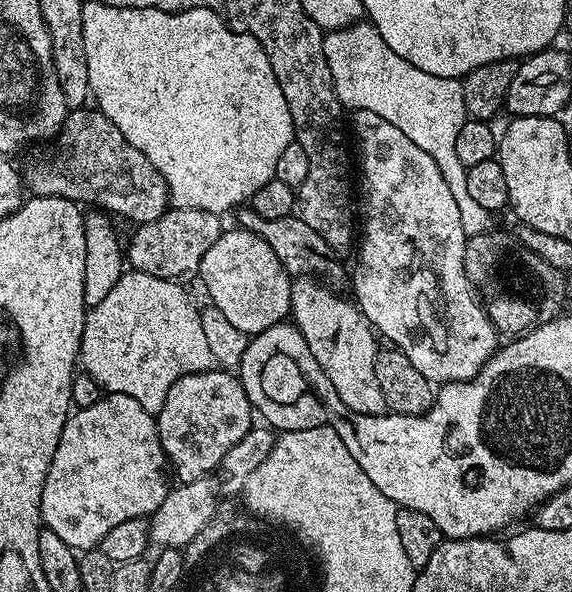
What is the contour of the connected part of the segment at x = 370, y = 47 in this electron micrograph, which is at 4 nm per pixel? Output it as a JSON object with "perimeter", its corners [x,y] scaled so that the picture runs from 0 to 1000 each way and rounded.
{"perimeter":[[[640,35],[575,54],[566,64],[565,86],[570,90],[572,110],[579,117],[579,130],[584,133],[596,179],[612,188],[640,186],[666,194],[668,201],[708,223],[738,255],[752,262],[771,294],[776,279],[790,272],[801,226],[818,203],[813,164],[808,160],[809,139],[795,130],[747,127],[731,113],[724,113],[720,106],[691,91],[668,66],[668,59],[661,57],[659,49]]]}

